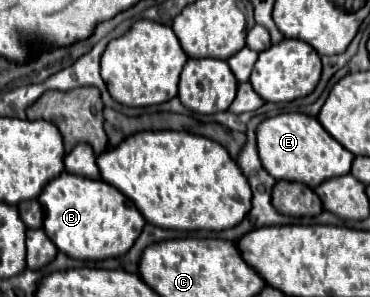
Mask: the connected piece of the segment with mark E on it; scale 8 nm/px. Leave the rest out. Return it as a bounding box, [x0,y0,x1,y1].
[256,112,354,188]

